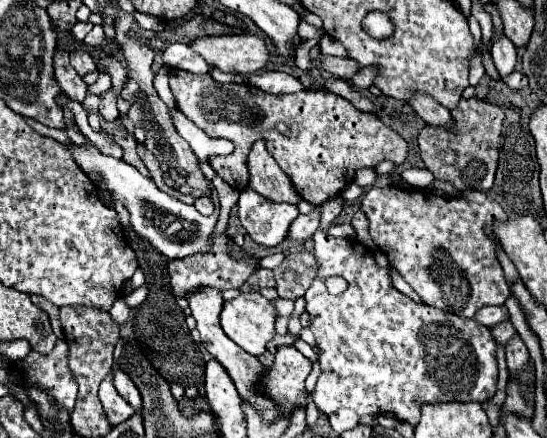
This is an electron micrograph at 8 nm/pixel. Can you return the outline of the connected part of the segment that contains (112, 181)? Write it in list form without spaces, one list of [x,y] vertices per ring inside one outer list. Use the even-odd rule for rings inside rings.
[[[85,138],[85,144],[75,144],[75,142],[69,140],[69,144],[63,144],[63,146],[71,154],[71,158],[75,158],[77,166],[87,176],[103,174],[101,180],[95,180],[97,188],[109,192],[115,200],[119,200],[129,210],[133,230],[141,238],[145,238],[157,252],[175,260],[175,258],[185,258],[185,256],[197,254],[197,252],[209,252],[211,250],[209,234],[213,232],[213,228],[217,224],[215,214],[203,216],[193,206],[187,206],[187,204],[171,198],[169,194],[161,192],[151,178],[141,176],[139,170],[135,166],[127,164],[125,160],[117,160],[117,158],[103,154],[89,138]]]

